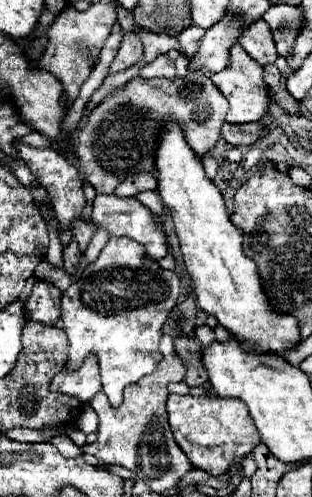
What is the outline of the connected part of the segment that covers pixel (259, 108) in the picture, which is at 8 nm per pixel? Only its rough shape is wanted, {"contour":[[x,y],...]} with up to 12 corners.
{"contour":[[239,44],[223,96],[227,122],[257,122],[269,106],[269,86]]}

